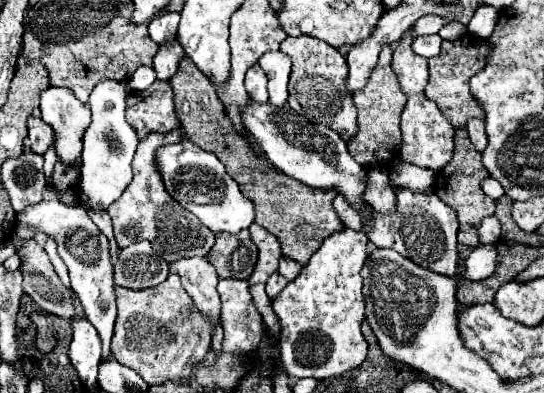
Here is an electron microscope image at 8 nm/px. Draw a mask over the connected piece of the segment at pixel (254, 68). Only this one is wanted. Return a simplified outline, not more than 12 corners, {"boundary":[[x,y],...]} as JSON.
{"boundary":[[251,65],[245,75],[249,97],[267,101],[267,75]]}

